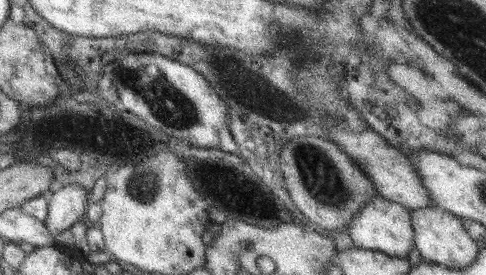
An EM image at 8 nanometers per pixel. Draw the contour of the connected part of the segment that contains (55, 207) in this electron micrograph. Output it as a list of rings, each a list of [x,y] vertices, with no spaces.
[[[69,184],[57,189],[47,203],[47,217],[45,228],[49,230],[51,238],[69,229],[77,220],[83,217],[89,204],[90,191],[77,184]]]

